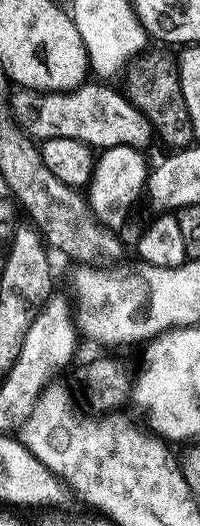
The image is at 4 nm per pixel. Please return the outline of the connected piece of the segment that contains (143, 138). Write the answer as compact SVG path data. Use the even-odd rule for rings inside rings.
M88 80L75 90L47 92L42 95L39 110L24 116L21 126L32 139L68 138L81 140L92 148L109 146L134 146L144 148L153 137L153 125L131 101L111 84ZM103 85L103 86L98 86Z

